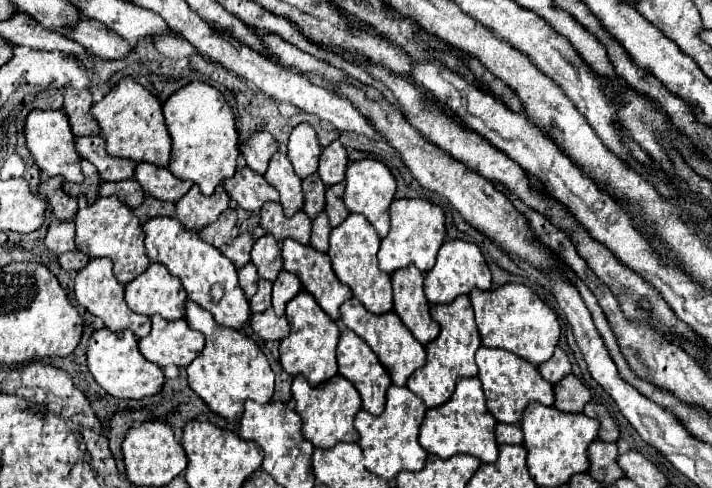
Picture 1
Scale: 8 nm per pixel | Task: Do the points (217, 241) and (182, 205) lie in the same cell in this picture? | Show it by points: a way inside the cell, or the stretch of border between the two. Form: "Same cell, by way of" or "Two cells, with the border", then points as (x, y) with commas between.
Two cells, with the border (198, 232), (205, 226), (217, 221), (224, 211), (233, 207)

